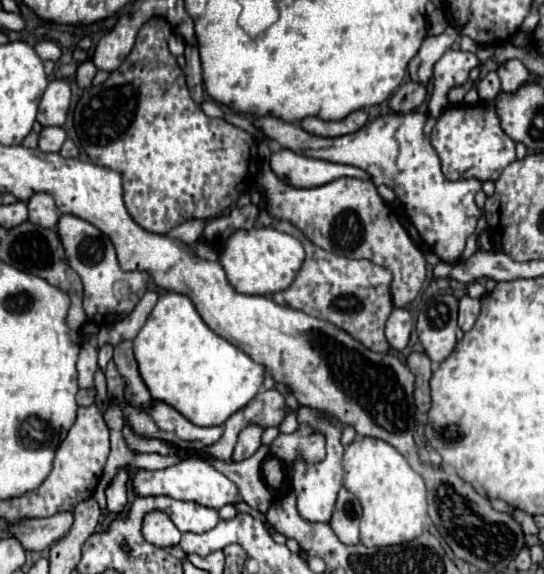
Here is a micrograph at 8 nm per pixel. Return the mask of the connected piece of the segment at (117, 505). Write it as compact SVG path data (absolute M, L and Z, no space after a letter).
M121 469L113 483L107 487L105 495L107 495L107 509L109 511L115 511L115 513L121 513L127 505L127 485L131 481L131 475L127 473L127 469Z

